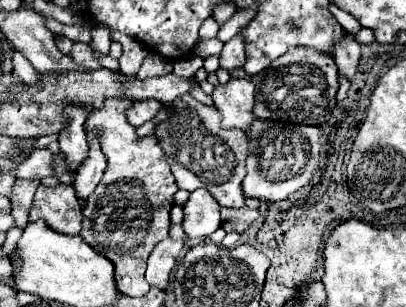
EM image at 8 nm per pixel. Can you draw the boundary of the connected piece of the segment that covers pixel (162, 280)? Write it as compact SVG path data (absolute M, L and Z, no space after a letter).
M166 238L160 244L156 244L156 248L152 250L150 258L148 258L148 270L146 270L146 280L152 286L158 288L168 288L170 282L170 272L176 266L176 260L182 252L182 248L186 246L188 238L184 240L172 240Z

